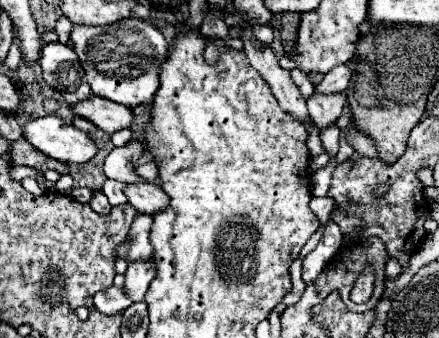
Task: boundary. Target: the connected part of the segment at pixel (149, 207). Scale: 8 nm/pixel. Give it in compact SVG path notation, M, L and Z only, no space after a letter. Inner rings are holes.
M156 182L128 184L124 188L124 194L128 196L128 202L142 214L156 214L158 210L164 210L170 200L166 192L156 186Z

